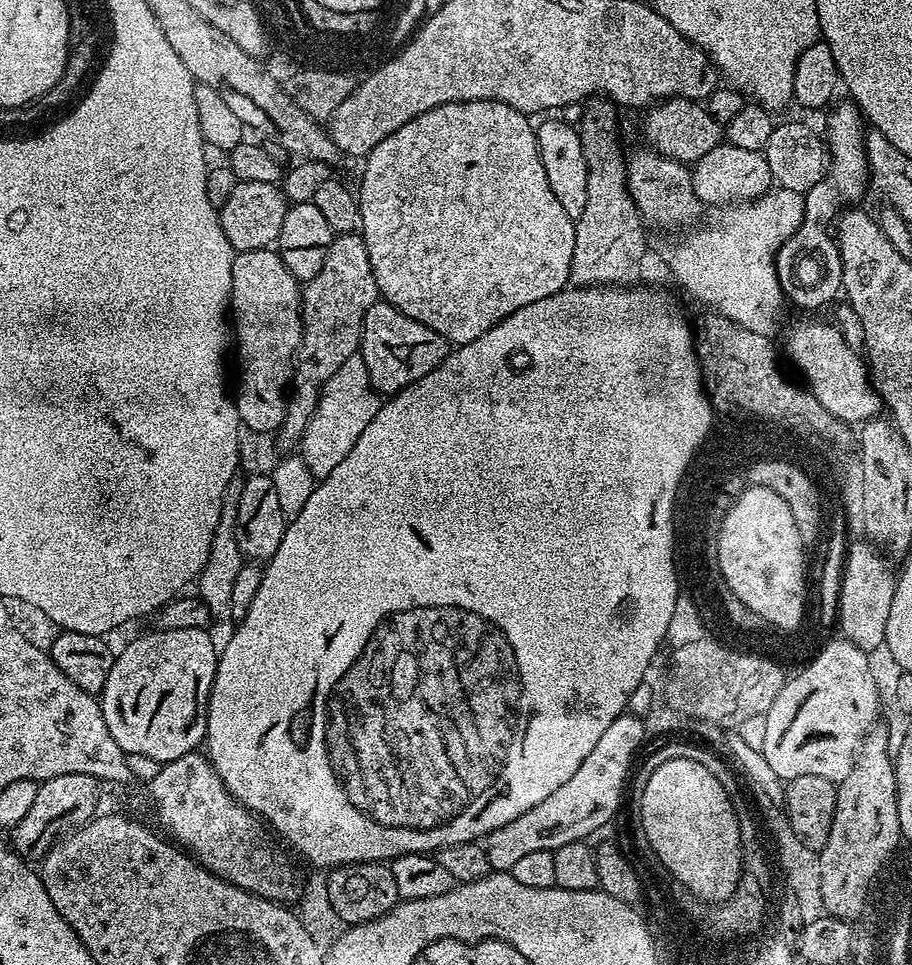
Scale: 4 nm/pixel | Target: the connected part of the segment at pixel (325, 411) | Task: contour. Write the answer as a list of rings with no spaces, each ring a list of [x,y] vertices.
[[[358,354],[346,358],[346,362],[342,362],[342,366],[338,366],[338,371],[331,376],[330,382],[322,386],[318,406],[306,426],[304,435],[300,437],[298,455],[306,462],[306,470],[310,470],[313,480],[319,482],[326,479],[334,471],[334,466],[338,466],[338,462],[342,462],[342,458],[346,458],[346,454],[354,450],[354,442],[362,438],[362,430],[370,426],[374,414],[378,414],[381,403],[381,393],[377,392],[376,387],[370,382],[370,370],[366,370],[366,362]]]

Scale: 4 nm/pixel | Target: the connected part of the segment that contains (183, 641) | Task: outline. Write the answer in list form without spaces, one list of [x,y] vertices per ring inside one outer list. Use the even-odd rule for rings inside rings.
[[[203,628],[151,631],[116,652],[116,661],[110,666],[106,686],[98,693],[98,699],[102,718],[106,718],[106,730],[110,730],[110,738],[118,742],[123,752],[146,754],[146,758],[154,758],[163,766],[187,752],[197,751],[205,743],[208,699],[214,686],[218,644],[212,641],[211,631]]]

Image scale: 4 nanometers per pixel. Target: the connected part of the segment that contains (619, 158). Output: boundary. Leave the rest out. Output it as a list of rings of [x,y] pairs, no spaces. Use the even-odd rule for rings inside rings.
[[[597,94],[583,105],[584,113],[580,116],[580,124],[578,123],[578,131],[580,133],[580,141],[582,142],[582,150],[586,158],[586,207],[582,209],[582,214],[576,219],[576,229],[574,230],[574,258],[570,262],[569,281],[573,285],[581,288],[590,288],[593,286],[632,286],[637,283],[636,280],[640,276],[640,267],[644,264],[644,255],[648,252],[648,240],[644,237],[645,223],[640,219],[640,212],[636,209],[636,204],[632,200],[632,195],[628,193],[628,166],[626,163],[626,152],[620,149],[620,136],[616,131],[620,128],[620,120],[616,117],[618,112],[617,105],[613,104],[611,100]]]

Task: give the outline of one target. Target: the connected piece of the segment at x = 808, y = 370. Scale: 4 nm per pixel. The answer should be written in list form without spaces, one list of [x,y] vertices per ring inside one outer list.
[[[798,321],[788,332],[788,352],[797,370],[804,375],[802,380],[808,391],[834,414],[834,418],[849,426],[859,426],[881,415],[882,401],[870,379],[870,369],[861,353],[846,342],[835,323]]]

